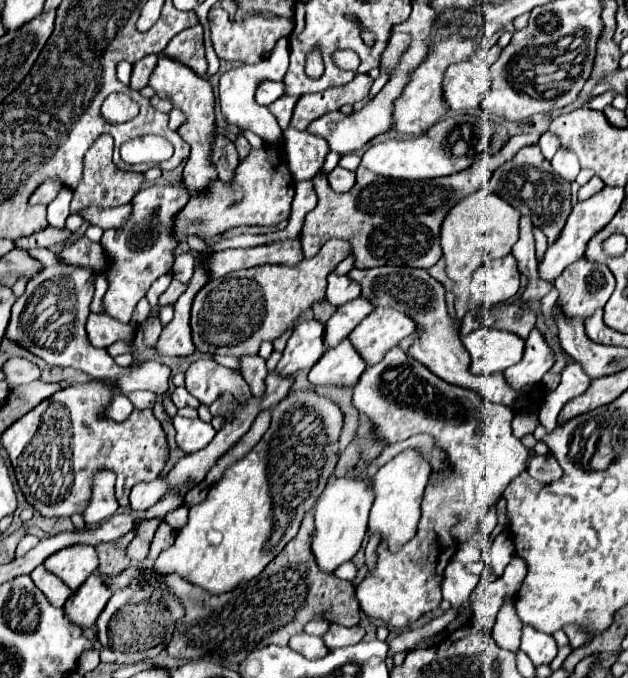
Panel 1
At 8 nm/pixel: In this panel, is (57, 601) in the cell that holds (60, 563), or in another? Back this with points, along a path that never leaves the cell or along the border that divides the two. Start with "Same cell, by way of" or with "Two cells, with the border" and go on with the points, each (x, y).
Two cells, with the border (44, 564), (45, 568), (50, 573), (53, 573), (54, 575), (56, 575), (56, 577), (59, 577), (73, 592)

